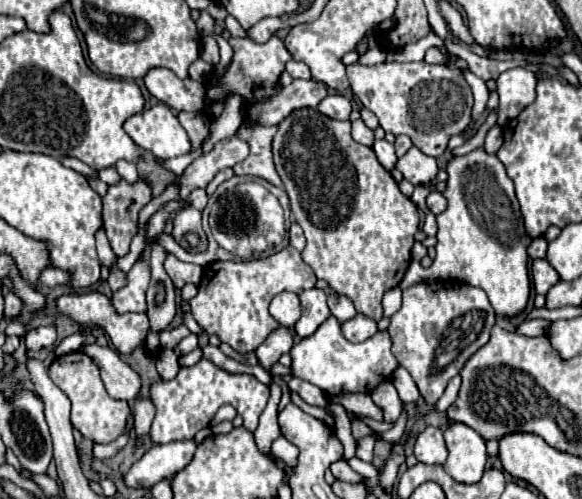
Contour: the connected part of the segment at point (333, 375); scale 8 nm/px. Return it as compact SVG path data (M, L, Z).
M333 315L315 331L315 335L293 345L291 359L293 375L317 385L327 397L345 393L371 393L379 383L389 379L397 367L397 359L391 355L391 339L387 339L387 331L379 331L363 343L351 343L341 335L339 321Z

